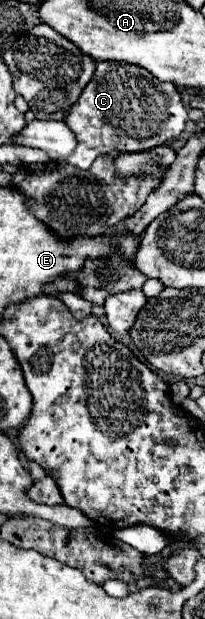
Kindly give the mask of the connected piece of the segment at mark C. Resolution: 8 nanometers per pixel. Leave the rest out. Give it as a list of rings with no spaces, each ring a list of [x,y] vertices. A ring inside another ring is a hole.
[[[99,61],[93,79],[63,119],[77,137],[77,147],[65,161],[79,169],[89,169],[97,155],[113,151],[149,151],[167,145],[183,133],[187,119],[187,111],[175,85],[155,81],[155,77],[151,77],[147,69],[139,69],[139,65]]]

